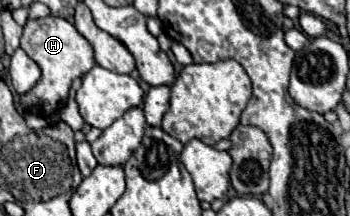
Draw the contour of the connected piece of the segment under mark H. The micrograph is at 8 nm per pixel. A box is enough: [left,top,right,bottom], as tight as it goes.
[21,17,93,119]

